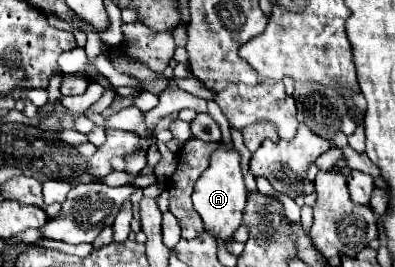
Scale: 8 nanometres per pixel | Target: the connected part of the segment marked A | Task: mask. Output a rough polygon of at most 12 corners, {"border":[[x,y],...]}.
{"border":[[219,141],[195,183],[195,211],[231,241],[247,189],[241,155]]}

